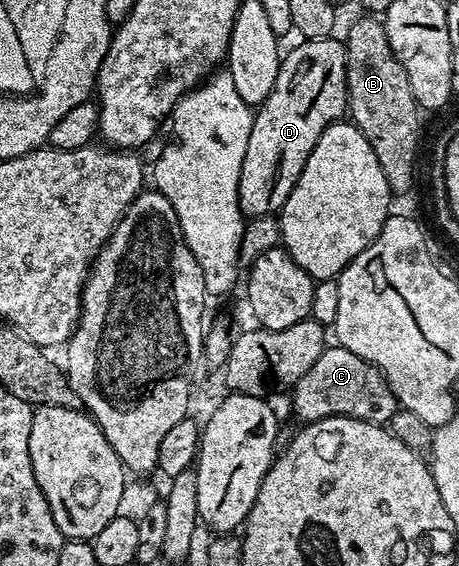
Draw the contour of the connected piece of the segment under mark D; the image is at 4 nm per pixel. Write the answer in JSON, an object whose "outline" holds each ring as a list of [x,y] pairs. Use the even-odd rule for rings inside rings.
{"outline":[[[336,38],[327,40],[304,40],[300,42],[297,48],[292,48],[283,53],[280,69],[278,70],[278,78],[274,82],[274,90],[270,90],[270,94],[265,98],[263,104],[255,109],[252,118],[252,129],[250,130],[250,142],[246,142],[246,158],[242,158],[242,174],[238,178],[238,198],[240,199],[240,208],[244,211],[245,217],[253,216],[271,216],[279,213],[283,208],[286,198],[290,198],[290,190],[294,190],[294,186],[298,182],[298,178],[302,174],[302,170],[306,166],[306,158],[310,158],[310,150],[314,150],[314,146],[318,142],[318,138],[322,138],[322,134],[329,128],[331,124],[343,121],[348,111],[348,87],[346,86],[346,62],[348,61],[348,49],[343,43],[340,44]]]}

